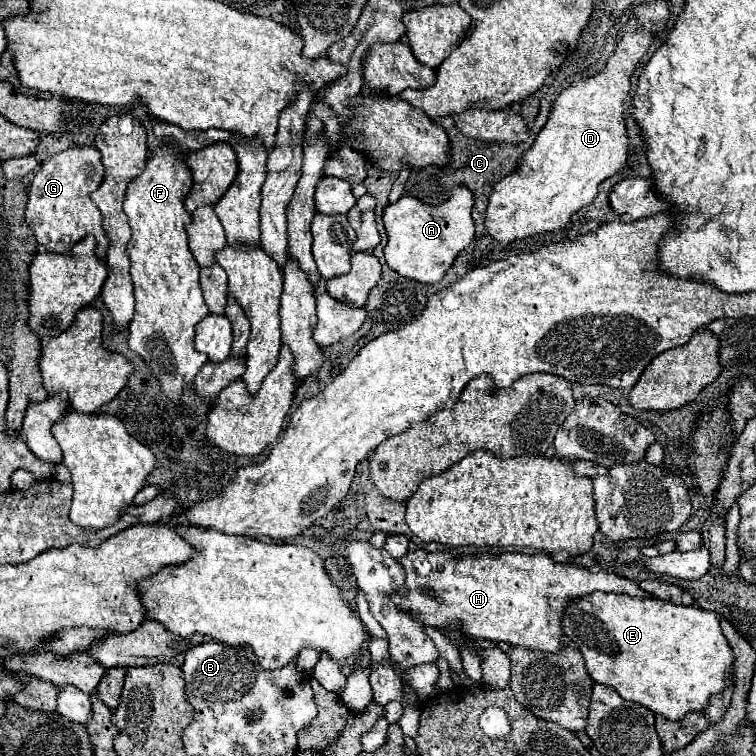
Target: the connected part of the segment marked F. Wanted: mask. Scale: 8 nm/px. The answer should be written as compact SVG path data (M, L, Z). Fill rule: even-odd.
M157 149L143 173L129 185L127 199L123 203L123 211L129 217L131 225L131 241L127 243L127 255L131 259L131 277L135 285L135 317L129 323L129 349L143 357L155 379L161 383L161 391L171 401L181 401L185 393L185 385L193 385L199 369L207 363L207 355L199 353L193 347L195 325L209 313L201 289L199 289L199 263L191 255L187 247L185 225L191 221L191 215L183 207L183 197L189 193L193 185L193 177L183 161L183 155L177 149Z

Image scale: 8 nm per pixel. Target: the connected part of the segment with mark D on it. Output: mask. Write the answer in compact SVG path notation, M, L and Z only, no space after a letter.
M629 19L617 37L615 49L609 55L609 59L603 63L603 67L583 79L573 81L553 103L553 111L545 123L545 127L539 131L535 143L531 149L527 149L519 161L519 167L513 175L501 179L495 185L495 191L489 199L487 213L485 213L485 227L487 233L497 239L499 243L511 243L515 239L523 239L537 233L547 231L559 231L567 225L569 217L579 211L581 207L589 205L597 197L597 187L601 181L617 173L625 161L629 151L629 135L625 127L623 117L623 103L631 91L631 75L641 61L643 55L649 53L649 35L653 31L645 31L645 25L639 27L643 31L637 31L637 21Z

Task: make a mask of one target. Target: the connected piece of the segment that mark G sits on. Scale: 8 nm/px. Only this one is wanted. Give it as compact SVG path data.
M75 147L63 153L57 153L49 161L45 161L35 173L29 187L29 201L25 207L27 225L33 229L37 243L47 251L69 253L69 249L83 237L93 235L97 239L97 257L105 259L107 251L107 235L103 231L103 215L93 205L89 195L103 183L105 167L101 163L101 155L95 147Z

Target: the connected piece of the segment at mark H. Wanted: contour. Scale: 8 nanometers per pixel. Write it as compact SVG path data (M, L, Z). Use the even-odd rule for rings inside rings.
M413 551L407 553L401 559L401 565L407 573L407 589L409 593L405 597L393 595L391 599L395 605L399 605L405 611L411 611L413 615L419 615L425 625L435 629L445 627L459 627L467 635L475 639L489 639L495 643L511 643L527 649L537 649L543 653L559 653L563 649L563 613L567 605L575 599L583 599L589 593L595 591L615 591L625 593L631 597L649 597L635 579L621 577L617 573L605 573L605 571L589 571L585 567L569 565L569 563L557 563L553 557L547 555L523 555L523 553L503 553L503 555L477 555L477 557L463 557L455 563L455 557L451 553L427 553L427 551ZM423 587L429 587L433 591L433 597L423 593Z

